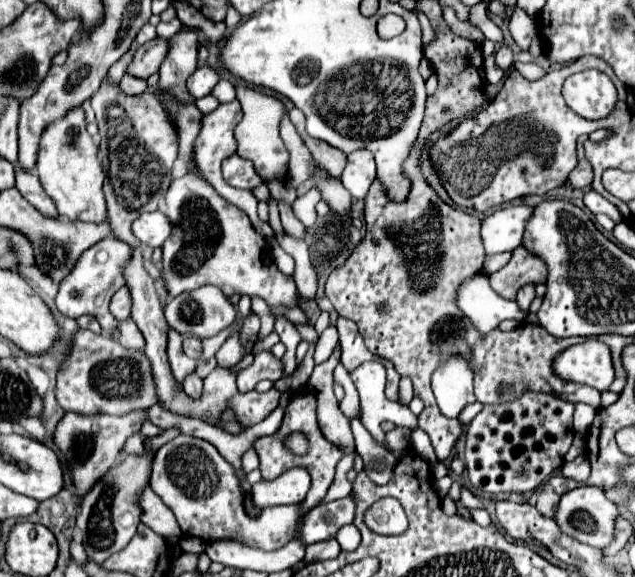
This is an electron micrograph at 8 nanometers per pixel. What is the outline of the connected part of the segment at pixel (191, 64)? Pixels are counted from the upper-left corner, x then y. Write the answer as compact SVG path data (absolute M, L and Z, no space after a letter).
M183 29L169 39L169 51L161 65L159 87L163 91L169 91L183 103L195 101L187 95L185 81L197 69L197 51L199 51L199 33Z

